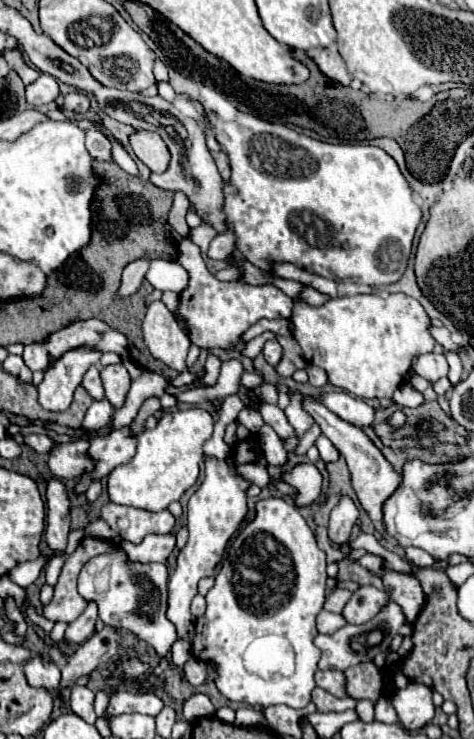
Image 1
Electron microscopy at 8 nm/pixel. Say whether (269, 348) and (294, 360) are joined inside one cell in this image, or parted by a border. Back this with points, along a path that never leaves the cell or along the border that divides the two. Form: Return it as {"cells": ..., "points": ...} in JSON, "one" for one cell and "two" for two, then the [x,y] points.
{"cells":"two","points":[[275,366],[280,362],[280,359],[282,358],[282,346],[278,343],[277,340]]}

